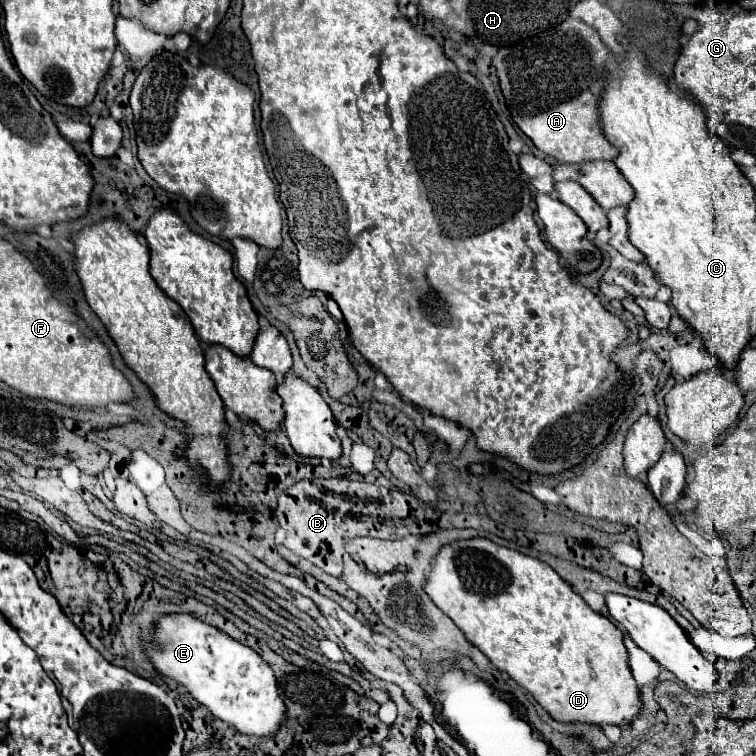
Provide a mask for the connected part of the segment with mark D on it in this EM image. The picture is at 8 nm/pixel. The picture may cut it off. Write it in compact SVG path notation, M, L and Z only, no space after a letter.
M469 538L469 540L457 540L451 544L445 544L439 554L435 556L433 568L425 580L423 590L427 592L427 596L435 602L437 608L441 608L457 626L459 630L465 634L465 638L477 646L491 662L495 668L499 668L501 672L507 672L517 684L521 684L525 690L529 690L533 694L533 698L559 722L589 722L589 724L615 724L615 726L625 726L629 722L633 722L639 714L641 702L639 702L639 688L637 682L631 676L631 670L627 666L627 650L623 646L623 634L621 630L603 614L593 612L583 598L545 562L525 556L517 550L509 550L503 546L497 546L495 542L487 540L487 538Z

